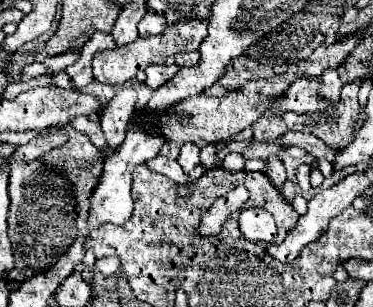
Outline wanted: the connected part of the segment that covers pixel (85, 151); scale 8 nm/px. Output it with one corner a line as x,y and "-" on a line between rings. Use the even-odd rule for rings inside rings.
70,124
58,126
52,132
68,134
68,142
60,148
54,148
46,154
46,164
62,168
66,172
68,182
74,186
78,212
82,216
88,216
88,204
90,194
98,186
98,180
102,176
102,162
104,154
88,140
88,136
76,132

